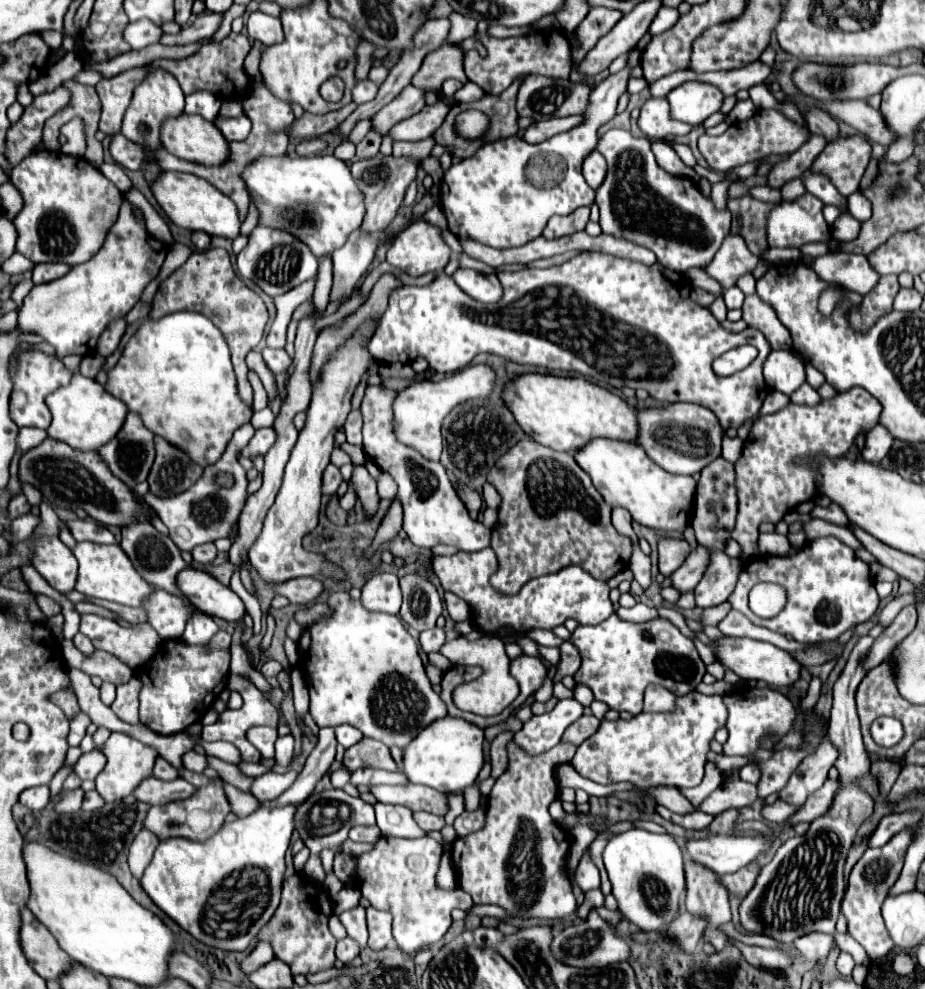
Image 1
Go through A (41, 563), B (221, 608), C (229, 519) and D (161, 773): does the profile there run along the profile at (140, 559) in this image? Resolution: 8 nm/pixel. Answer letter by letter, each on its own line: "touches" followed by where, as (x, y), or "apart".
A: apart
B: touches (178, 584)
C: touches (175, 543)
D: apart

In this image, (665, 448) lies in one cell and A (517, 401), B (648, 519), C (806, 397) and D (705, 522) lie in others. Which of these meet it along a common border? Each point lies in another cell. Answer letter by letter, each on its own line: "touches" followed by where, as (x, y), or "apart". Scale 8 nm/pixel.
A: touches (637, 425)
B: touches (657, 463)
C: apart
D: touches (710, 463)

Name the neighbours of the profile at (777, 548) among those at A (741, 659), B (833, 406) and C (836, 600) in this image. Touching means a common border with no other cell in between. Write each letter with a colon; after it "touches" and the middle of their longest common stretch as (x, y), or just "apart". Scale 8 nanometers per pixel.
A: apart
B: touches (757, 543)
C: touches (772, 555)

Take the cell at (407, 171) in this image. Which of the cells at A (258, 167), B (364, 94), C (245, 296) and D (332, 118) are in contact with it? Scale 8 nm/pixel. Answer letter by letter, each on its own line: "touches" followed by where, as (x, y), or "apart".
A: touches (360, 192)
B: apart
C: apart
D: apart

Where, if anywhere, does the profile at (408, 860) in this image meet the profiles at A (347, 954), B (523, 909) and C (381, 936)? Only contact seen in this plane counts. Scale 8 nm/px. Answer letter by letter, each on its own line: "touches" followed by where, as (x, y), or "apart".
A: apart
B: touches (467, 893)
C: touches (387, 911)

